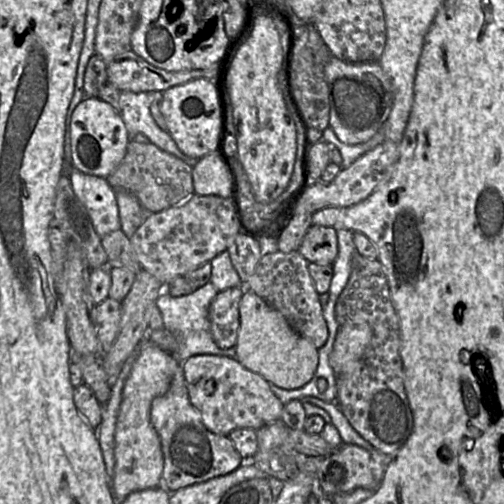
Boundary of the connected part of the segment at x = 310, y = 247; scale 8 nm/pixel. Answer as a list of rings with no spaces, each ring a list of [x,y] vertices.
[[[312,225],[304,236],[298,252],[309,262],[333,264],[338,254],[337,230]]]

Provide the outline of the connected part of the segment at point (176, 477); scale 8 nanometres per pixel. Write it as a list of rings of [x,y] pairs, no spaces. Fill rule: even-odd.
[[[182,363],[174,372],[168,391],[153,399],[150,421],[160,437],[164,458],[162,485],[169,492],[228,474],[243,463],[228,436],[215,434],[203,424],[189,400]]]

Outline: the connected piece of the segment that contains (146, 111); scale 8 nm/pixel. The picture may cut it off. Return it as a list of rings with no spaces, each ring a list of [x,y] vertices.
[[[120,92],[121,117],[127,128],[129,141],[133,140],[137,134],[143,134],[161,150],[176,156],[189,166],[194,167],[199,159],[186,156],[178,148],[170,134],[167,131],[163,131],[156,124],[150,112],[152,100],[153,92]]]

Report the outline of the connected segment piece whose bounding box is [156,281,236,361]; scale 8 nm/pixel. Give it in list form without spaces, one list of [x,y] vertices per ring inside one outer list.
[[[210,281],[193,293],[180,297],[173,297],[163,290],[156,300],[157,307],[162,315],[164,328],[169,330],[178,340],[177,351],[172,354],[180,361],[185,361],[191,356],[201,354],[236,357],[236,346],[222,349],[216,345],[212,337],[209,306],[217,294],[218,291]]]

